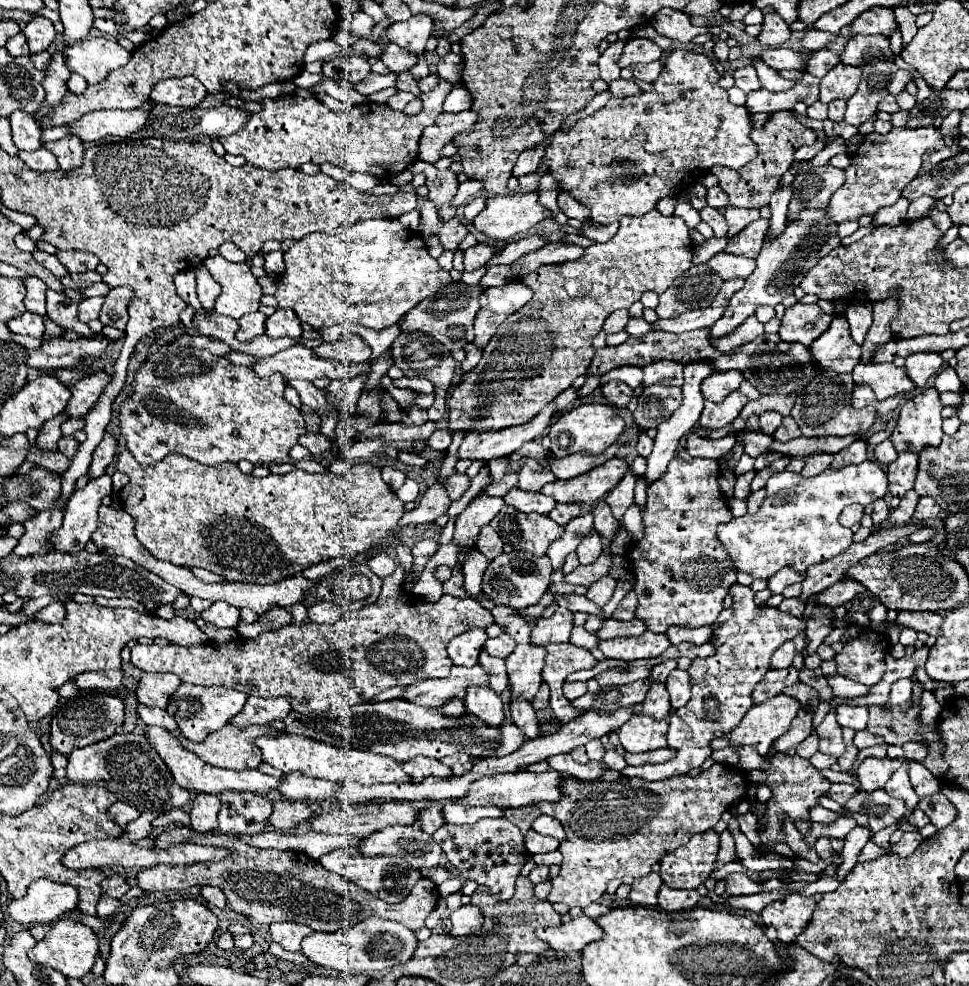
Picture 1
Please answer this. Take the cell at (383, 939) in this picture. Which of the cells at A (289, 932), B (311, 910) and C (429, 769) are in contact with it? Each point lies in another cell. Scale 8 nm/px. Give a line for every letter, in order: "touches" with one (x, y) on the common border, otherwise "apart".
A: touches (302, 938)
B: touches (363, 920)
C: apart

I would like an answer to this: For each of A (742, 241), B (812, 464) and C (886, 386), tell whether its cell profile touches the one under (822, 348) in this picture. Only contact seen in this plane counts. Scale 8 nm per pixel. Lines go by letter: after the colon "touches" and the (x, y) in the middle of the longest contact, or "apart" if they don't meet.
A: apart
B: apart
C: touches (854, 366)

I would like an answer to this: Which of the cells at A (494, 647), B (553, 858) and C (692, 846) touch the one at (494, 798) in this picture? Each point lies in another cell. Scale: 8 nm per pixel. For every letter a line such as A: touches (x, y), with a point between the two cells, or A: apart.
A: apart
B: apart
C: apart

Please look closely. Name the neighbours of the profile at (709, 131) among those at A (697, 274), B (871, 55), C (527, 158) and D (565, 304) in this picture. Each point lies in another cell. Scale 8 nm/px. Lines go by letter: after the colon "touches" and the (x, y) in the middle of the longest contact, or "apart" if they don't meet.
A: apart
B: apart
C: touches (545, 147)
D: touches (636, 215)

